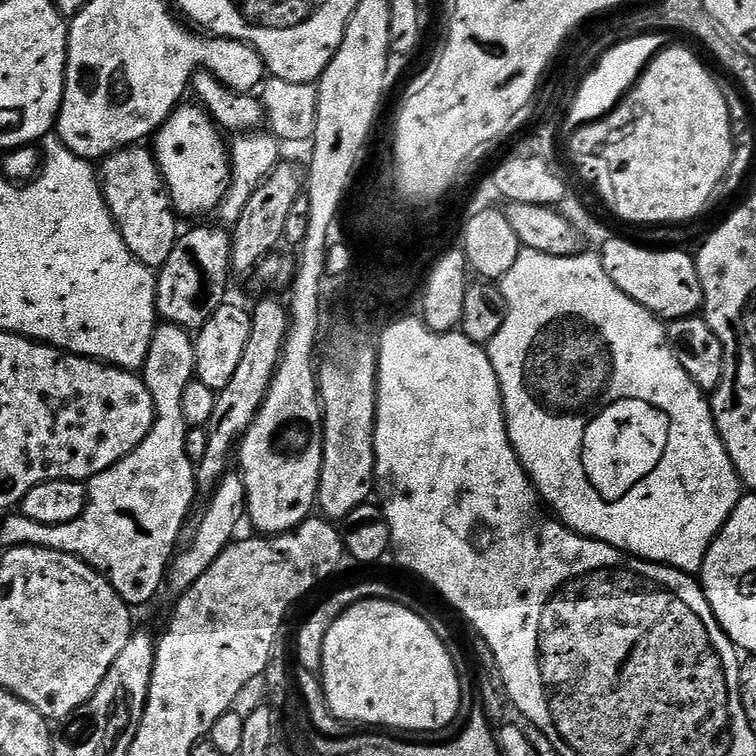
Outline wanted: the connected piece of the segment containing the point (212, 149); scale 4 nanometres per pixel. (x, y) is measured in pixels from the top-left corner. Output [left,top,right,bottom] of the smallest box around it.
[154,102,232,217]

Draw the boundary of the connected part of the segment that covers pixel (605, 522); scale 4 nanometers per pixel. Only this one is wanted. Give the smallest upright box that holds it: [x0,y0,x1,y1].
[486,247,742,574]

